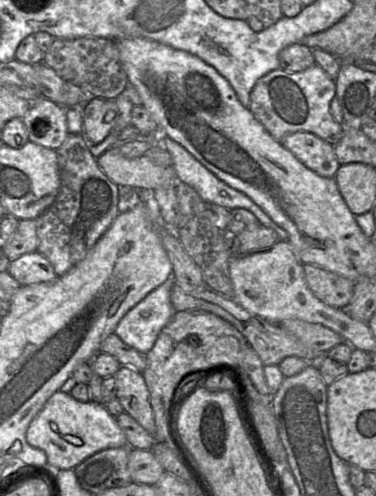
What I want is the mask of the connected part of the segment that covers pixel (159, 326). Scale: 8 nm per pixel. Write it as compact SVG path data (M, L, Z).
M168 279L132 307L119 321L114 333L130 347L146 354L165 325L177 312L170 300L175 284Z

